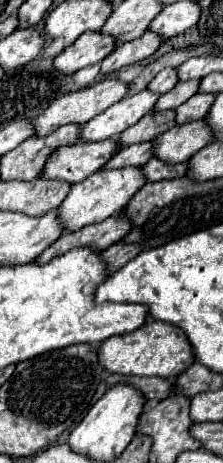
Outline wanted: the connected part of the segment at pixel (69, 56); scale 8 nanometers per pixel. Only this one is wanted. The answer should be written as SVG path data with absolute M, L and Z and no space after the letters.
M86 31L54 59L54 71L62 75L72 75L78 69L102 61L112 49L114 49L114 37Z

